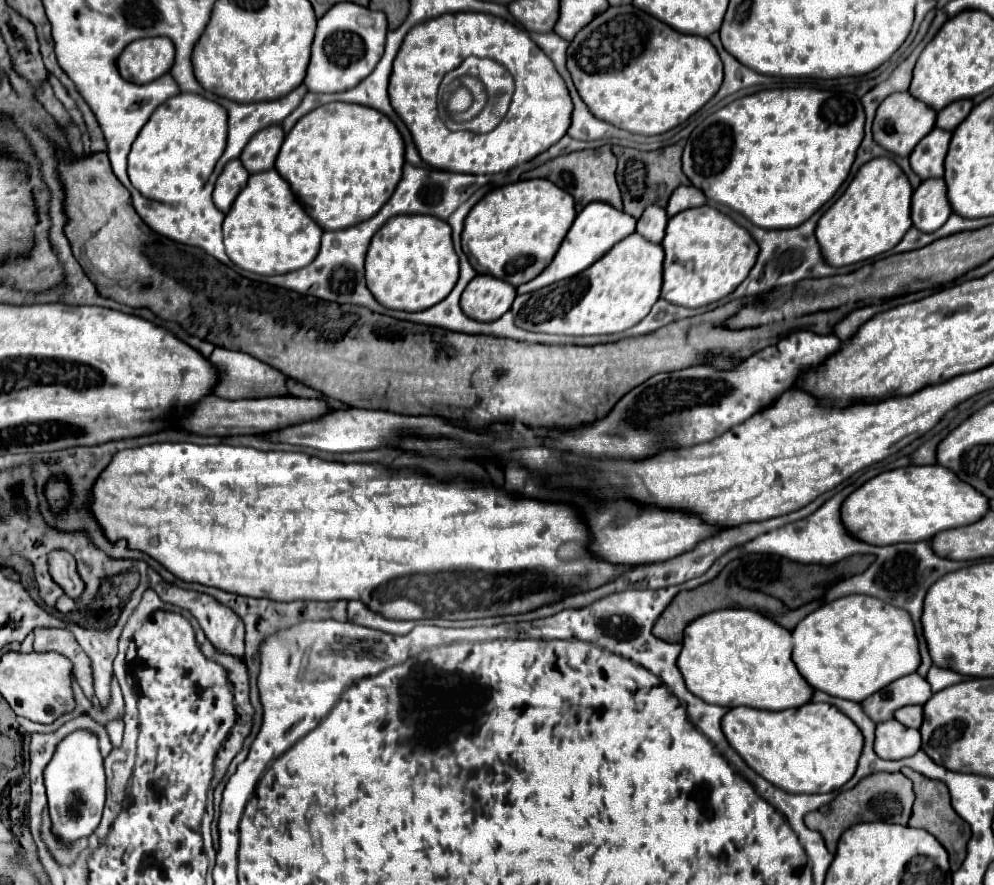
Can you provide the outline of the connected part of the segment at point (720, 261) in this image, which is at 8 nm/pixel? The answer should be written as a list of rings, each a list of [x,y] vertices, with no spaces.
[[[701,205],[689,211],[681,211],[669,219],[665,239],[661,241],[665,249],[665,263],[663,263],[663,289],[661,297],[683,307],[703,307],[713,301],[719,301],[735,291],[735,287],[749,275],[751,267],[757,261],[759,245],[749,235],[745,227],[739,227],[729,215],[721,213],[715,207]]]

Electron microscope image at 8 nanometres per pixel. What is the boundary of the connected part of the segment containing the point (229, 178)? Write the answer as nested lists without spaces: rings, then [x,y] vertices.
[[[233,159],[225,165],[221,175],[217,177],[215,191],[213,191],[213,203],[217,205],[219,211],[227,213],[231,209],[239,191],[247,185],[247,179],[249,179],[249,173],[245,171],[239,159]]]

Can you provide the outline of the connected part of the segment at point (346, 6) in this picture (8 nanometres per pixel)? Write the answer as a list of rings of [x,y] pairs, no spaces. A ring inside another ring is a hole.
[[[335,3],[321,19],[317,19],[315,39],[311,43],[311,59],[303,83],[311,93],[341,93],[353,89],[379,63],[385,47],[387,17],[381,11],[371,11],[357,3]],[[359,17],[371,17],[373,25],[359,25]]]

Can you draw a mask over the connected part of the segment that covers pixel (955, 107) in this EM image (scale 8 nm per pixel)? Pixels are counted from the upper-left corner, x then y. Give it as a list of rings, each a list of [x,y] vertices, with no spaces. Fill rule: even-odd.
[[[959,99],[957,103],[949,103],[949,107],[945,107],[945,111],[939,111],[937,115],[937,127],[953,131],[973,109],[973,101],[971,99]]]

